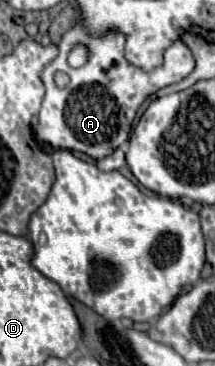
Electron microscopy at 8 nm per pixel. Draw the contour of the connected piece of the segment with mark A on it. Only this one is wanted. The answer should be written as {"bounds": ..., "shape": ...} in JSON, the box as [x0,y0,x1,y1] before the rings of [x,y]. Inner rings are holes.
{"bounds":[34,21,194,159],"shape":[[[82,21],[74,23],[58,43],[58,57],[44,69],[42,81],[46,85],[46,95],[40,109],[40,123],[34,129],[40,141],[50,143],[54,149],[70,149],[82,151],[94,159],[102,159],[112,155],[112,151],[128,141],[132,121],[136,117],[138,107],[146,97],[156,93],[158,89],[180,83],[194,69],[194,57],[190,49],[182,41],[174,41],[164,51],[164,61],[158,69],[146,73],[136,65],[130,65],[124,57],[126,37],[122,33],[108,29],[104,35],[90,35]],[[76,43],[84,43],[90,49],[90,59],[84,67],[72,69],[66,63],[70,49]],[[64,71],[70,75],[70,83],[64,89],[58,89],[54,83],[54,73]]]}

